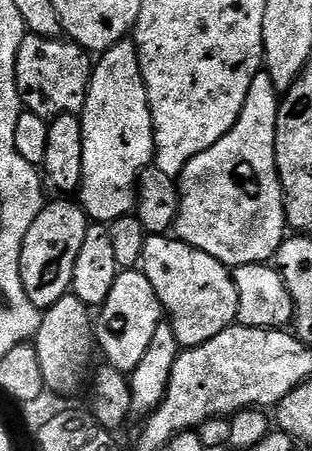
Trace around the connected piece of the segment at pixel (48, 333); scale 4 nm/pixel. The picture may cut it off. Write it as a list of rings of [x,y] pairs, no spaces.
[[[72,293],[59,297],[55,305],[44,308],[35,346],[46,388],[57,395],[75,394],[85,379],[85,370],[89,367],[93,351],[95,355],[95,319],[91,309]]]

